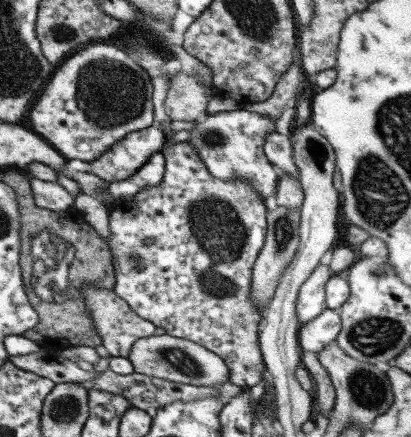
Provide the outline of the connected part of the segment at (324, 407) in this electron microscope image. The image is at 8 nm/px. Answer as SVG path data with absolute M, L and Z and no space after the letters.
M309 351L301 352L299 363L306 369L313 381L311 392L313 400L312 418L318 415L327 418L335 400L335 389L331 384L329 375L320 365L317 356Z

